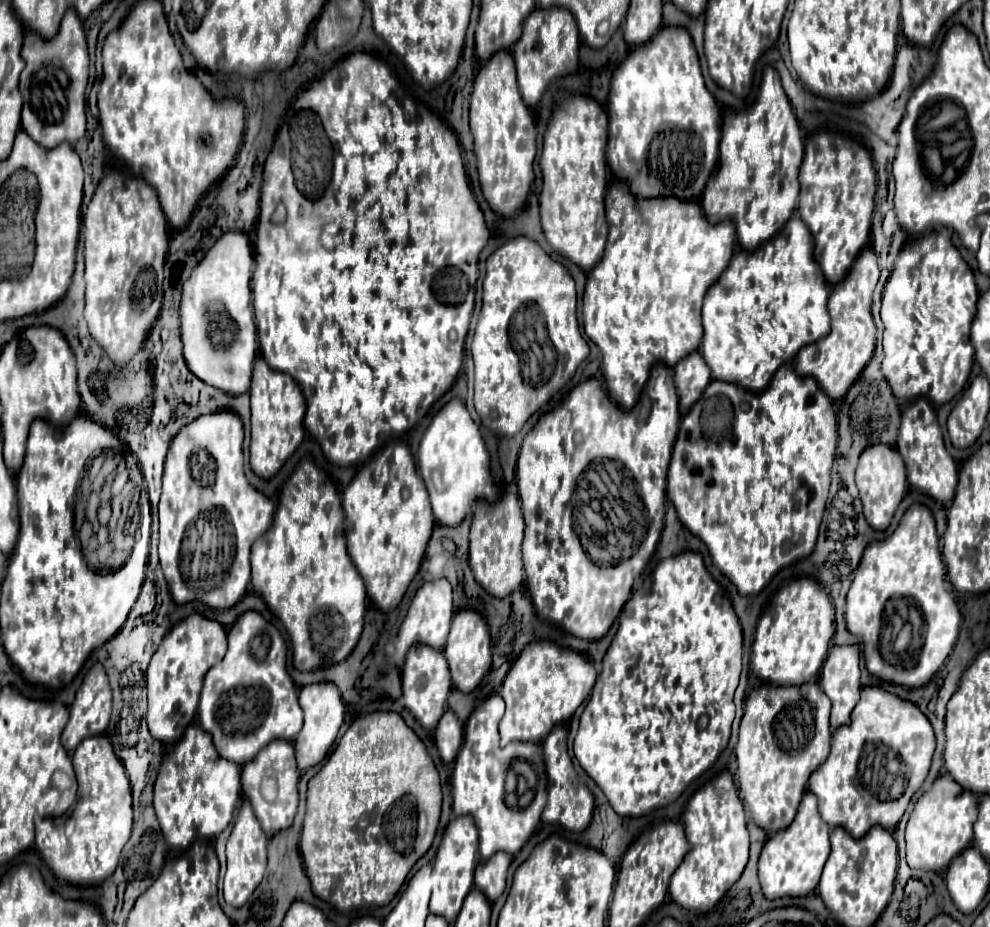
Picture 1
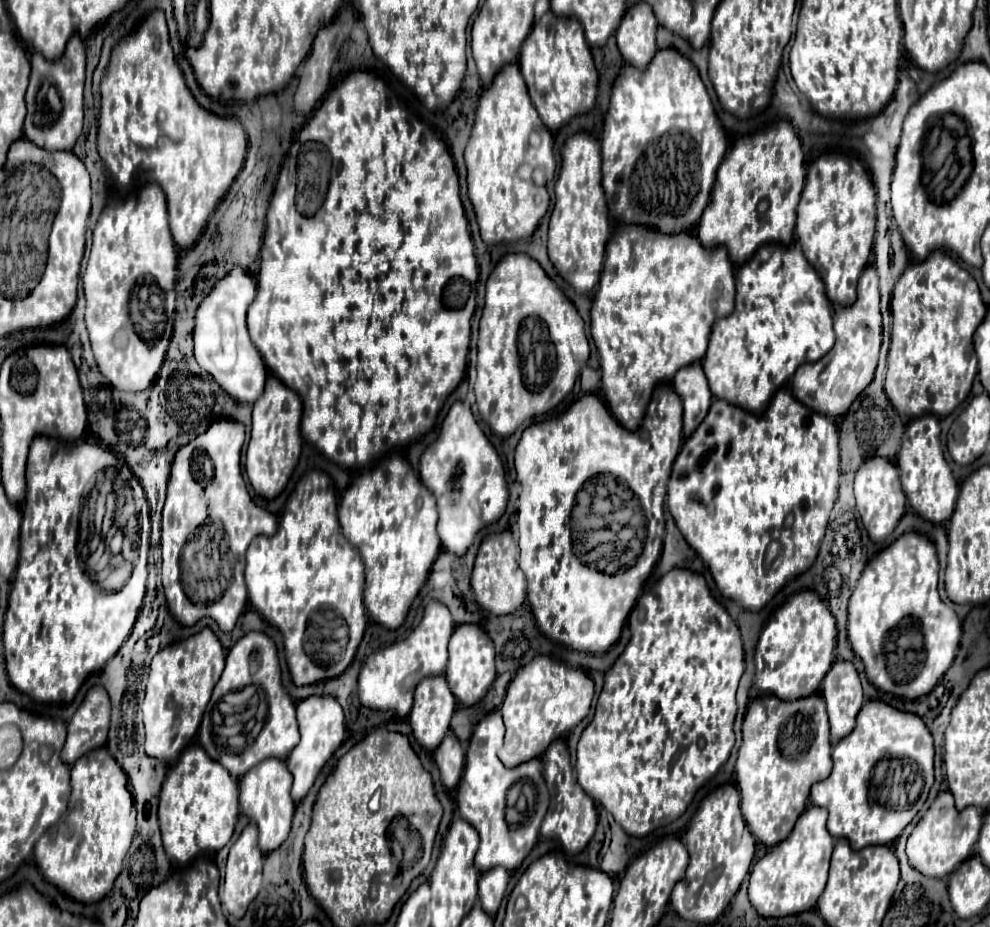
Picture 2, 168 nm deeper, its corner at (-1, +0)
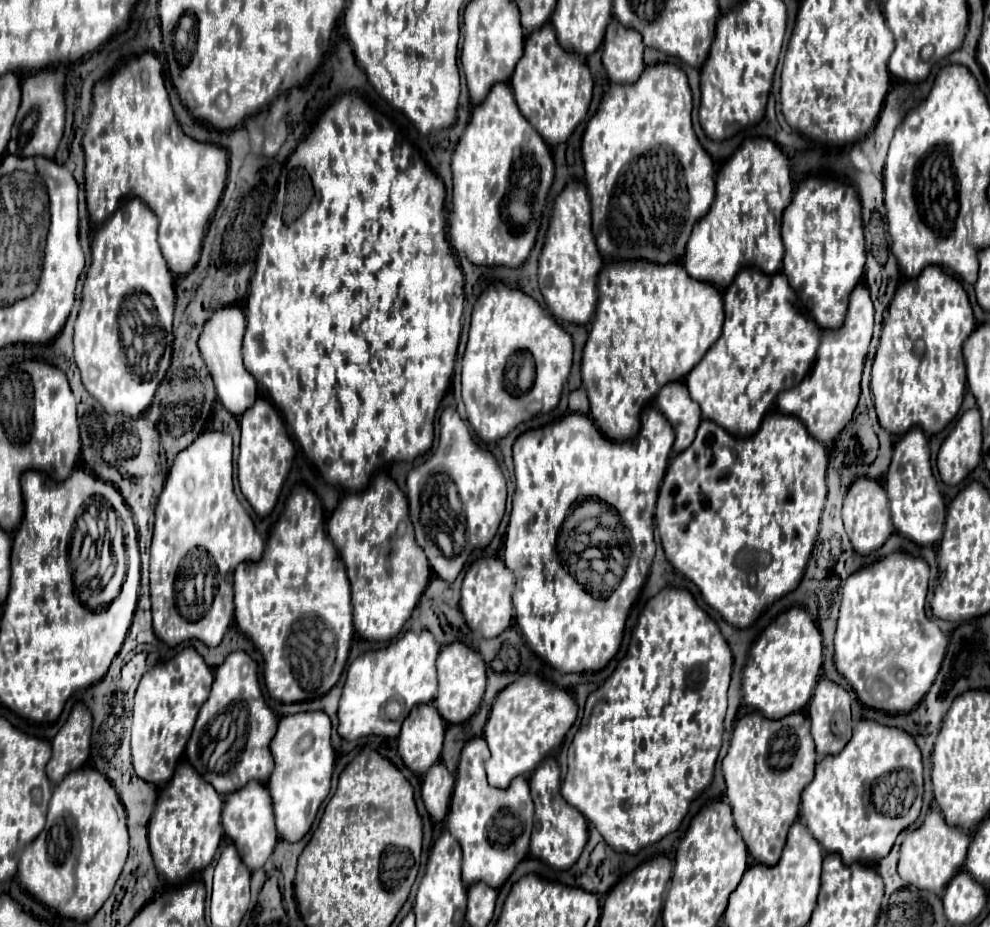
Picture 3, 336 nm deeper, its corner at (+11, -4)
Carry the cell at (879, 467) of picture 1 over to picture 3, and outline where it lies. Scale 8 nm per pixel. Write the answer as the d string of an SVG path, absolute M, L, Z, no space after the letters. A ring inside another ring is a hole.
M861 477L849 487L843 503L843 521L845 521L845 531L853 543L853 549L859 555L869 555L879 547L883 547L883 543L893 533L893 527L891 527L891 511L887 507L887 493L879 485L879 481Z

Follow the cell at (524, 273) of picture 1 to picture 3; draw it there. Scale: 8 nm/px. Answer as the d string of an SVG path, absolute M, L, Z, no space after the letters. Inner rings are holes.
M503 283L491 285L475 303L463 357L463 403L475 433L493 443L519 423L559 405L573 365L573 341L535 299Z

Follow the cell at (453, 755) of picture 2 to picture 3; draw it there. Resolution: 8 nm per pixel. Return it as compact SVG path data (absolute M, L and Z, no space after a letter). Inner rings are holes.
M435 763L435 767L431 767L431 771L427 771L427 775L423 777L421 797L433 823L441 823L445 819L453 785L455 777L447 771L443 763Z

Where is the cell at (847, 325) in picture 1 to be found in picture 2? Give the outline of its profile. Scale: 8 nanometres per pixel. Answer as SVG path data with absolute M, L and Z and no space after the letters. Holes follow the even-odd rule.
M867 267L859 277L857 301L843 307L833 307L835 345L815 363L801 365L791 379L791 393L813 411L827 417L845 415L855 397L871 383L879 347L881 347L881 311L879 311L879 275L875 267Z

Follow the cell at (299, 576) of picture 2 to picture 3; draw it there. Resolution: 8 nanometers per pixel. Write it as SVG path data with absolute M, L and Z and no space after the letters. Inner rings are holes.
M299 485L293 489L293 493L287 499L283 517L275 523L265 553L261 557L261 561L257 563L241 563L235 569L235 581L233 581L233 595L235 595L235 622L237 627L255 643L255 647L259 649L259 653L263 655L265 667L263 667L263 679L265 679L265 687L269 691L269 695L281 703L297 703L297 701L309 701L309 699L317 699L323 697L331 691L331 687L335 687L335 683L339 681L343 667L347 663L349 657L349 649L351 649L351 639L353 639L353 611L351 611L351 587L347 583L347 569L343 567L341 557L337 555L331 539L325 533L325 521L323 521L323 507L321 501L313 495L313 491L309 491L305 485Z

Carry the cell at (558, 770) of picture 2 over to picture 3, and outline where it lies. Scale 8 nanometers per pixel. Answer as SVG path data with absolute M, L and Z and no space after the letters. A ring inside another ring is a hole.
M545 757L529 777L531 797L535 803L535 831L531 837L531 855L553 869L569 869L579 859L587 843L587 819L561 797L559 765L553 757Z

